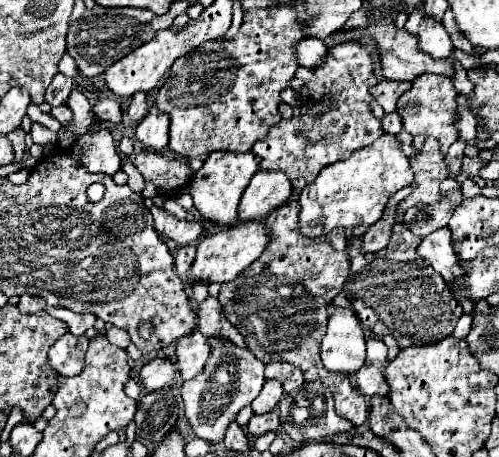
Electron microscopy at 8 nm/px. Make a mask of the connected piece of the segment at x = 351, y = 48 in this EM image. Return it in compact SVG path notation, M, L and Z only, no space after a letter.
M358 41L336 43L328 49L324 63L312 71L314 77L306 81L304 87L308 89L308 99L314 99L314 107L300 117L282 119L252 147L252 153L262 159L260 169L284 171L294 189L302 189L316 179L322 167L350 157L356 149L372 145L384 133L370 109L374 101L370 89L378 83L378 75L366 45Z

